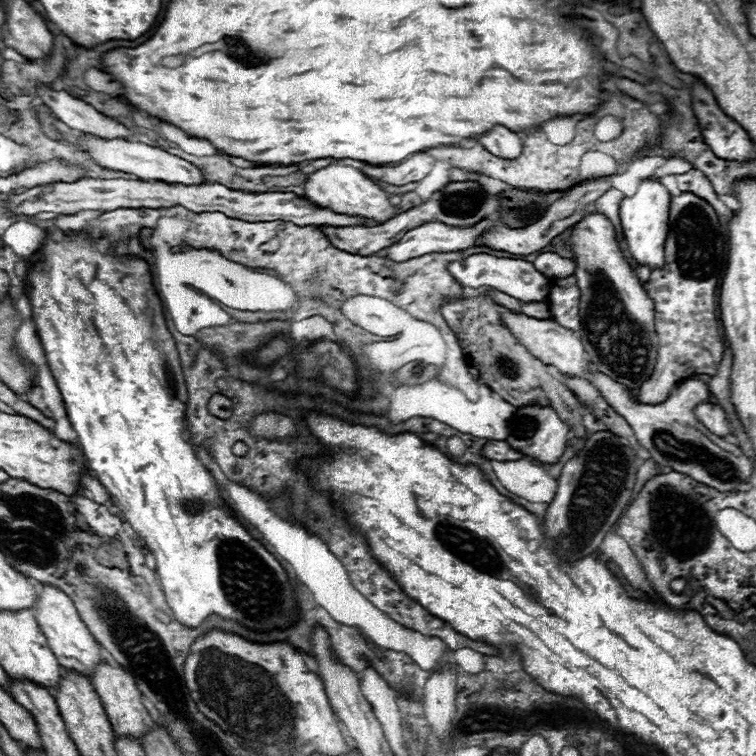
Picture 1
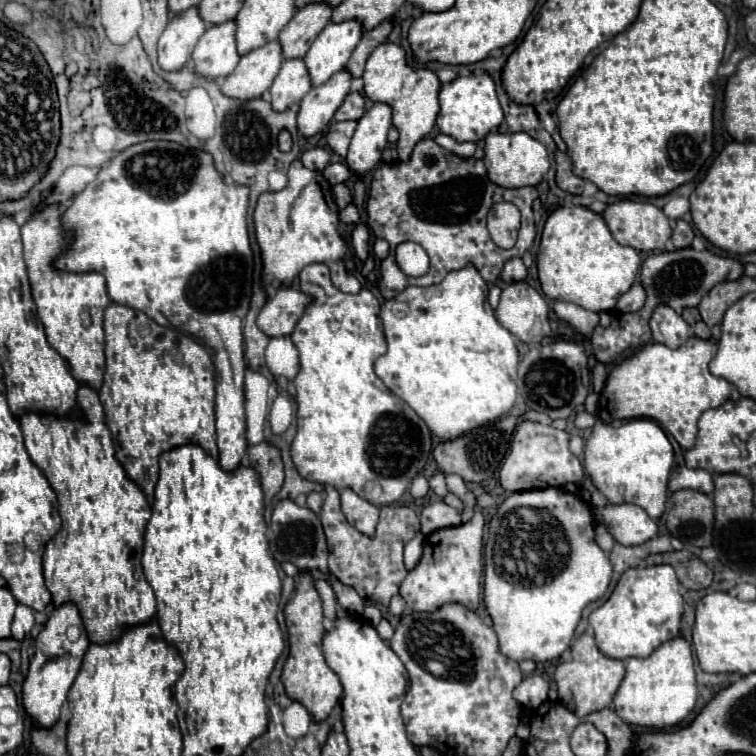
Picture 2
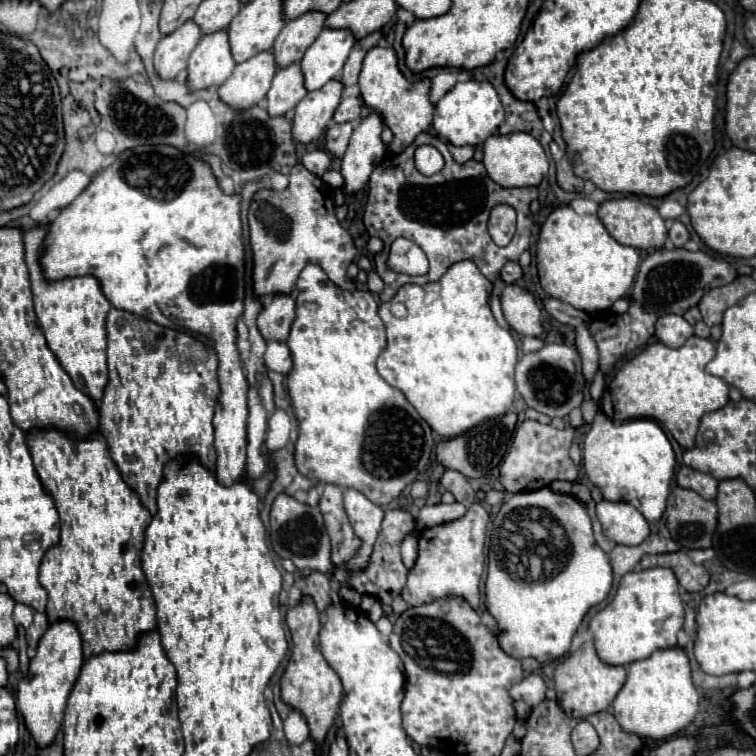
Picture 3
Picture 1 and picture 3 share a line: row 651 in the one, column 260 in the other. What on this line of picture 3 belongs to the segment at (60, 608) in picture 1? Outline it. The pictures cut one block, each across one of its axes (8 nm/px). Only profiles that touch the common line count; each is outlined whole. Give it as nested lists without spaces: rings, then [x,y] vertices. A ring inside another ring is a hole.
[[[264,50],[236,64],[232,76],[218,88],[218,96],[232,108],[248,108],[258,104],[270,90],[278,70],[272,50]]]

